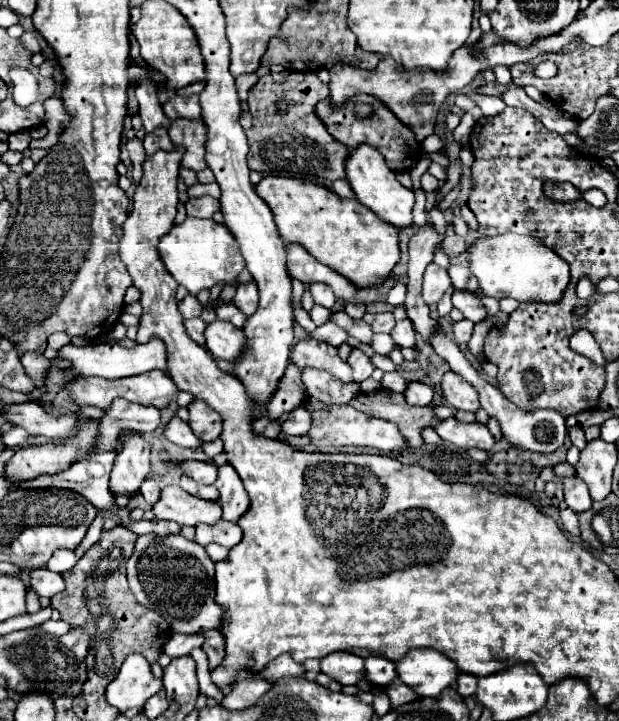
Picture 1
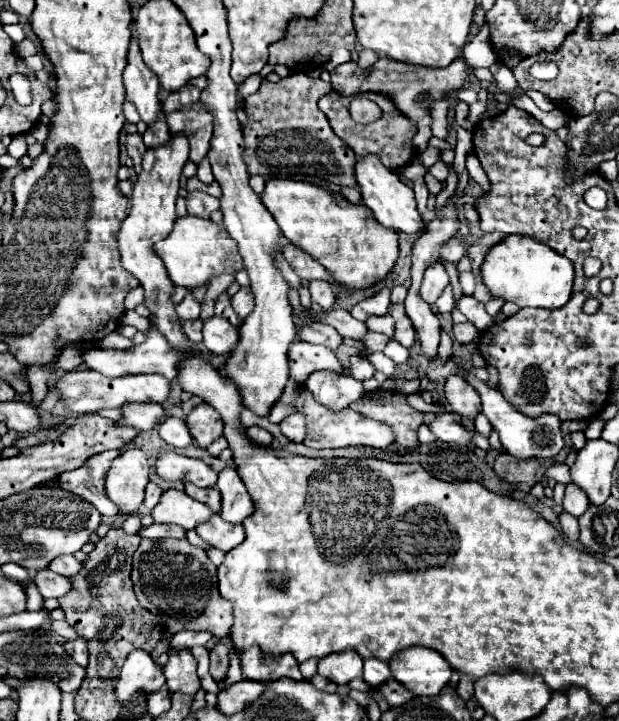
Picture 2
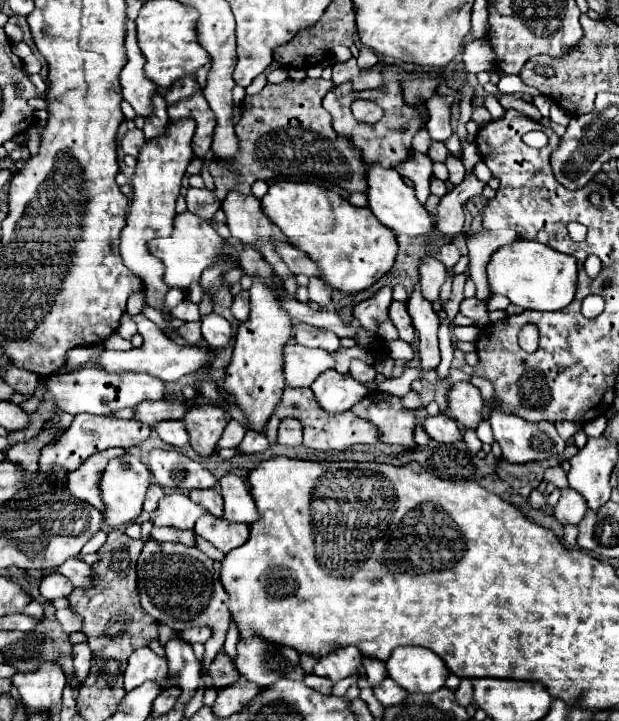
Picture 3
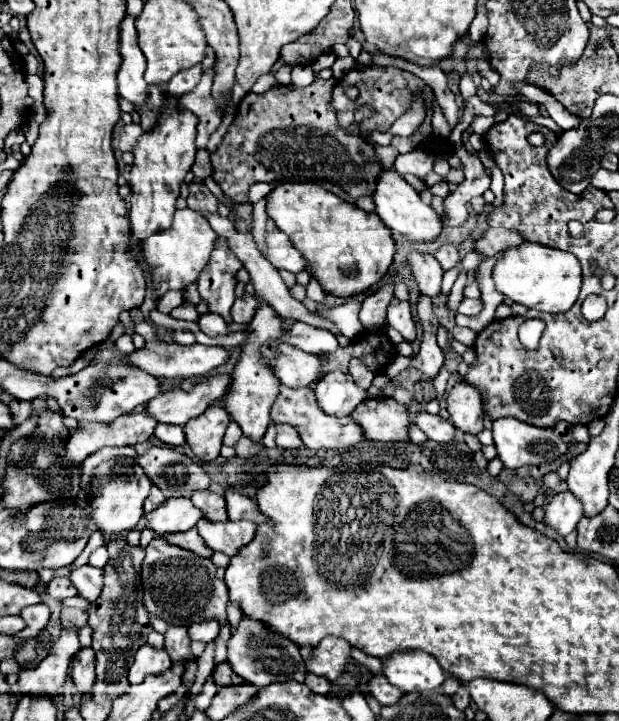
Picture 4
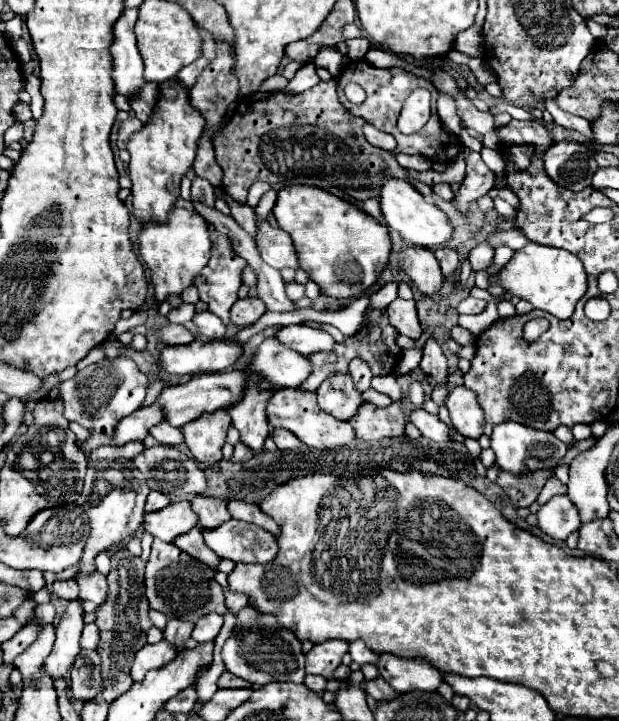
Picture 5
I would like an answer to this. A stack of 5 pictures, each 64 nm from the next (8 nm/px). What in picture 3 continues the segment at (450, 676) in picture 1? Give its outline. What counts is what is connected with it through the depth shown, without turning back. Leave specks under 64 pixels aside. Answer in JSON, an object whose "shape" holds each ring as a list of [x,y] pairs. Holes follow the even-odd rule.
{"shape":[[[420,646],[396,648],[386,660],[388,676],[410,694],[432,694],[440,690],[448,678],[444,660]]]}

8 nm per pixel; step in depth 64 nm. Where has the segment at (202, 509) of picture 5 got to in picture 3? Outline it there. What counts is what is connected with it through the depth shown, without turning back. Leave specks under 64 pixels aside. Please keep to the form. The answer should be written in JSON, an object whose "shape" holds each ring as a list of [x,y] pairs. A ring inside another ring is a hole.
{"shape":[[[208,488],[208,490],[192,490],[190,494],[188,494],[196,504],[200,504],[200,506],[204,506],[210,514],[214,514],[214,516],[222,516],[222,496],[220,496],[220,492],[216,490],[216,488]]]}

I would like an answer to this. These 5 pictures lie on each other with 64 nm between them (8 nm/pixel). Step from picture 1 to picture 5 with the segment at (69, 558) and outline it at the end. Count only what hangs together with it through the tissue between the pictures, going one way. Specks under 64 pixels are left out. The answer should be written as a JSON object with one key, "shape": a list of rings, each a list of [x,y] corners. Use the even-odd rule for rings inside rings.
{"shape":[[[92,572],[92,576],[76,574],[74,580],[76,580],[78,588],[80,588],[80,598],[92,600],[96,606],[100,606],[104,602],[108,584],[106,584],[106,578],[100,572]]]}

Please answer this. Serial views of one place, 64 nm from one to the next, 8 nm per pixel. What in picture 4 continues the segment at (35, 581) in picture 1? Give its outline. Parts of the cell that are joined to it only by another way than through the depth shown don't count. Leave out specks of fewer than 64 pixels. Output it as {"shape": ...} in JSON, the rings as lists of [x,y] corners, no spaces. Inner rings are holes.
{"shape":[[[52,578],[46,586],[46,592],[56,598],[56,600],[62,600],[62,598],[68,598],[68,596],[76,596],[78,590],[72,586],[72,582],[68,578]]]}

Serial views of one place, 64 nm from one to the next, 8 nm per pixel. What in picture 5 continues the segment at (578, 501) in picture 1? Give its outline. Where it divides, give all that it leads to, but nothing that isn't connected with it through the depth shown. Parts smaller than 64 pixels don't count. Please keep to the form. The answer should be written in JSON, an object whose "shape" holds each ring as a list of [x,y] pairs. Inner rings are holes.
{"shape":[[[566,494],[550,498],[538,510],[538,528],[556,540],[566,540],[568,534],[578,530],[578,526],[580,514]]]}

